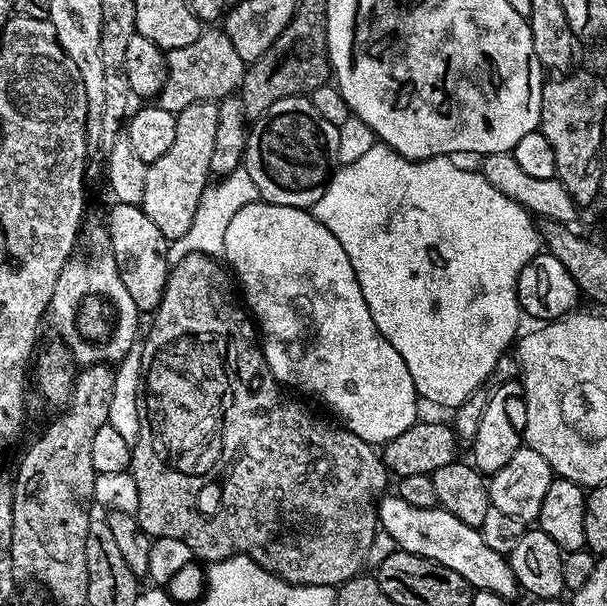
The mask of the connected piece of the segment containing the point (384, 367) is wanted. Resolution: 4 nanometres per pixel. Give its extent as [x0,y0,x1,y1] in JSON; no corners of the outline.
[223,200,419,447]

